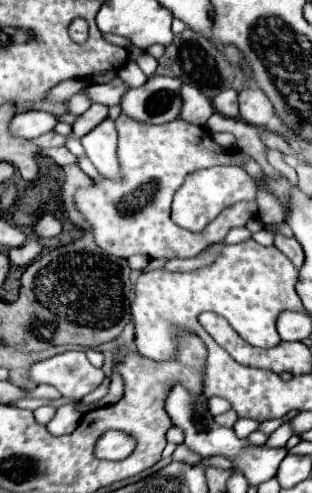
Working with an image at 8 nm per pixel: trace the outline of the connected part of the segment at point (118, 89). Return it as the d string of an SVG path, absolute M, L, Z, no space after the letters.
M113 77L109 83L103 83L103 85L99 85L99 83L89 83L89 85L85 87L87 95L89 95L95 103L103 103L103 105L107 105L107 107L119 105L119 99L123 99L123 95L127 93L127 89L129 89L129 87L127 87L119 77Z

